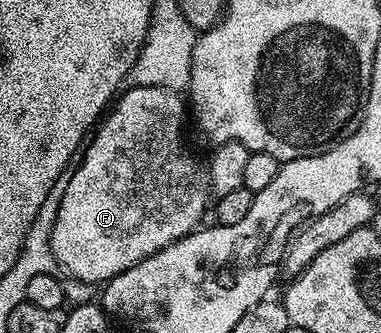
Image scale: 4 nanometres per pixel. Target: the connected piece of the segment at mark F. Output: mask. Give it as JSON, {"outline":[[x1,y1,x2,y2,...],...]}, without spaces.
{"outline":[[134,85,125,90,126,93,122,92,112,102,103,120,96,126,92,134,93,142,91,137,80,154,81,162,80,157,76,162,77,170,75,165,68,174,69,181,67,177,59,211,55,215,49,240,51,251,58,266,62,270,65,268,68,276,75,281,104,283,135,267,143,259,198,228,202,224,201,216,205,213,209,197,211,201,206,174,185,146,186,102,181,102,174,90,163,87]]}

